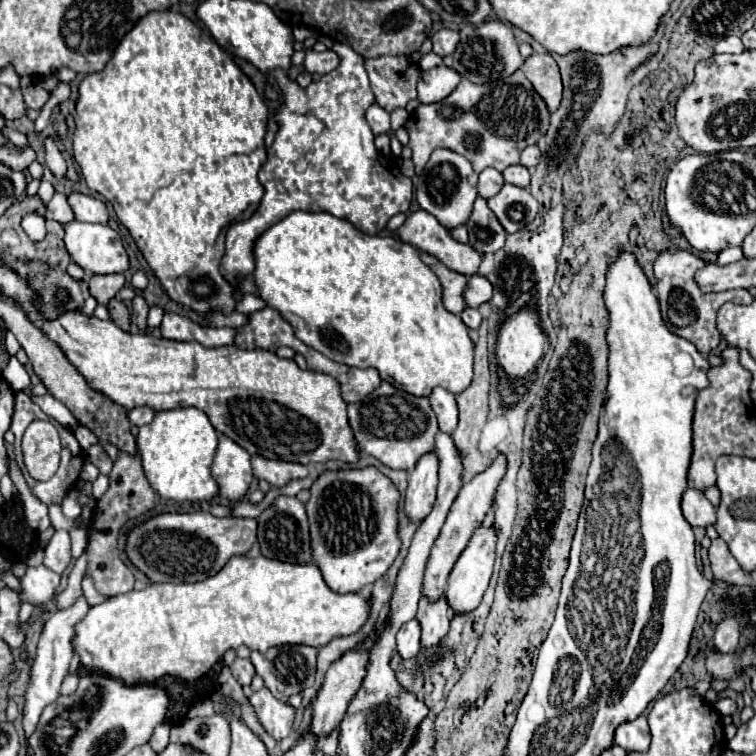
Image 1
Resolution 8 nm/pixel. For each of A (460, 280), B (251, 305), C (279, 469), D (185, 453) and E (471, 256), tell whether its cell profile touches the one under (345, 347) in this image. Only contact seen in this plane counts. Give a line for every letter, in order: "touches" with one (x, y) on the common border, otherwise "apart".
A: touches (440, 282)
B: touches (262, 299)
C: apart
D: apart
E: touches (407, 243)

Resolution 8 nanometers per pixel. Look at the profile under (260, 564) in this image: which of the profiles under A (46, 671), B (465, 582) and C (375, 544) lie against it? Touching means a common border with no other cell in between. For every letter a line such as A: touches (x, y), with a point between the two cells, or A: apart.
A: touches (74, 630)
B: apart
C: touches (329, 587)

